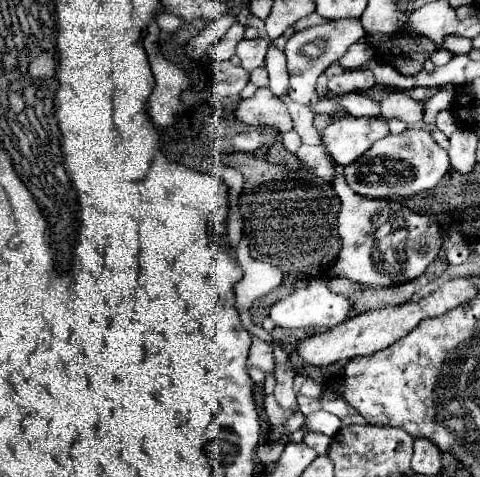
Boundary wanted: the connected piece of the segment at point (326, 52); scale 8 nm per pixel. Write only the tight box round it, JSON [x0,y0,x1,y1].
[284,19,366,107]

